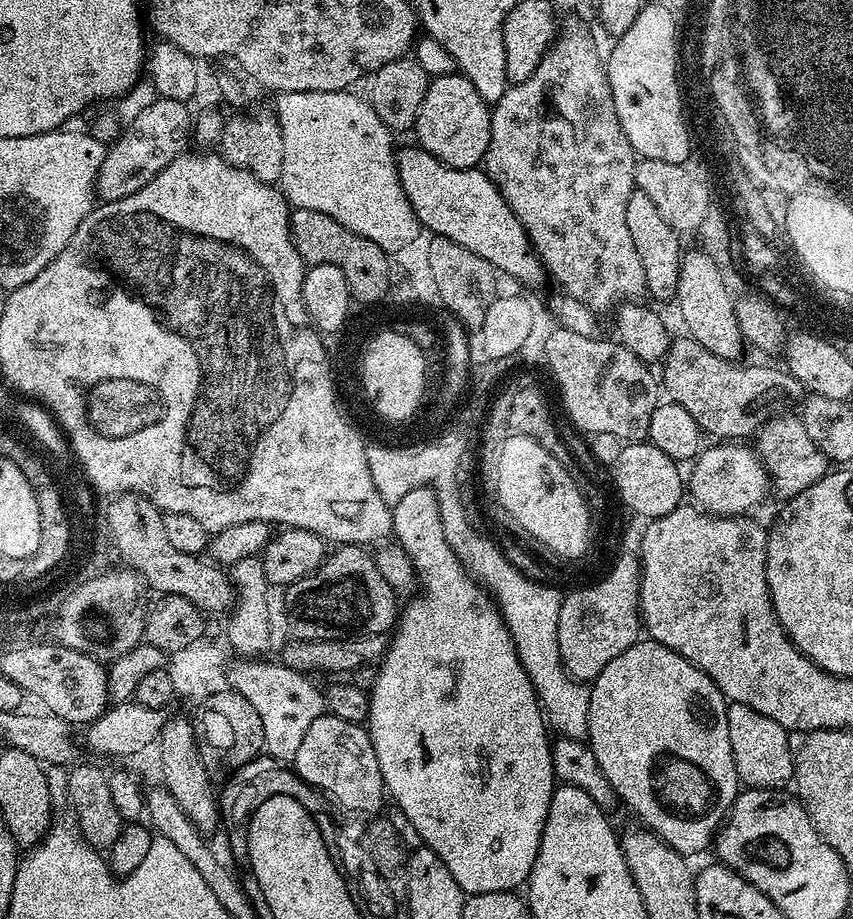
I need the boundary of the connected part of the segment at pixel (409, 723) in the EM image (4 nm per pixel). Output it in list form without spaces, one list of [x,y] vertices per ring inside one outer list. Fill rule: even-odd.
[[[431,487],[411,490],[392,509],[392,536],[395,543],[404,548],[416,568],[419,592],[411,597],[408,605],[403,605],[388,641],[388,651],[376,668],[376,681],[370,689],[368,697],[368,719],[366,727],[372,739],[374,754],[378,754],[378,770],[382,770],[382,778],[387,795],[397,804],[399,815],[405,816],[418,830],[423,847],[434,850],[438,858],[454,874],[458,886],[466,894],[477,896],[487,892],[510,892],[527,881],[532,872],[534,858],[538,858],[538,846],[542,838],[544,823],[550,810],[552,794],[558,781],[552,769],[552,746],[550,729],[544,719],[540,700],[536,696],[534,686],[522,666],[516,653],[512,636],[504,624],[495,599],[473,577],[464,564],[456,557],[454,550],[447,544],[443,532],[443,520],[439,514],[439,504]]]

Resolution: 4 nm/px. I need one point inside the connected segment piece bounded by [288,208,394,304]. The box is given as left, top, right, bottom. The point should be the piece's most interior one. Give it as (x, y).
(319, 240)

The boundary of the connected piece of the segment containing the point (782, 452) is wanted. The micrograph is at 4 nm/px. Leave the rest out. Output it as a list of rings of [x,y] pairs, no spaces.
[[[773,415],[755,434],[754,442],[754,451],[760,459],[760,465],[768,473],[771,487],[783,498],[802,494],[802,490],[814,486],[814,482],[821,480],[825,472],[829,471],[829,460],[824,457],[822,450],[818,450],[818,446],[814,446],[799,415]]]

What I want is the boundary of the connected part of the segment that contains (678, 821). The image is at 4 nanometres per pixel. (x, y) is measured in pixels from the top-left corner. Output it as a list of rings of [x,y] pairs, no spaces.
[[[641,638],[632,644],[614,662],[606,662],[606,666],[596,675],[590,684],[590,718],[588,719],[588,747],[594,750],[594,758],[598,758],[598,766],[602,766],[602,774],[610,782],[617,797],[628,808],[633,808],[641,816],[643,823],[651,831],[655,832],[661,840],[665,840],[673,850],[685,858],[692,858],[695,852],[700,852],[704,847],[715,841],[721,824],[724,823],[729,812],[732,811],[732,803],[742,791],[740,775],[734,766],[734,754],[730,746],[730,730],[726,726],[726,714],[729,701],[718,690],[718,686],[698,666],[691,664],[682,654],[678,654],[673,648],[667,648],[651,638]]]

